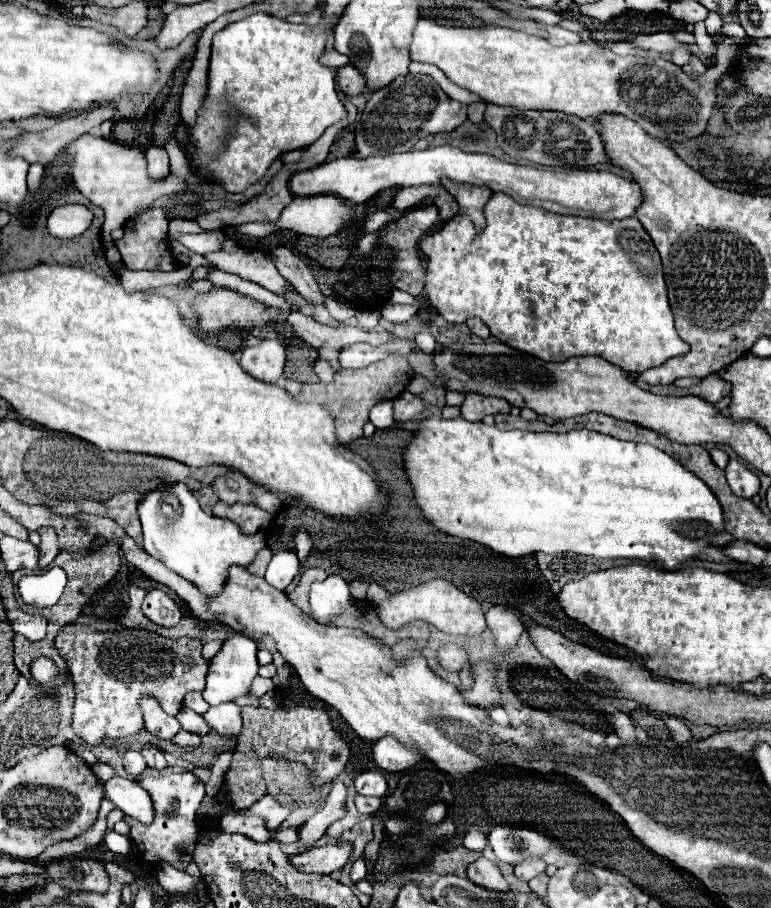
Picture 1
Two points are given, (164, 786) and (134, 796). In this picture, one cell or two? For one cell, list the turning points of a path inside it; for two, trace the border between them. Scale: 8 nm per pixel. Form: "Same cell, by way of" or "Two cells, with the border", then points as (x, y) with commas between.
Two cells, with the border (153, 819), (155, 812), (152, 799), (146, 792), (146, 789), (137, 783), (136, 779)

